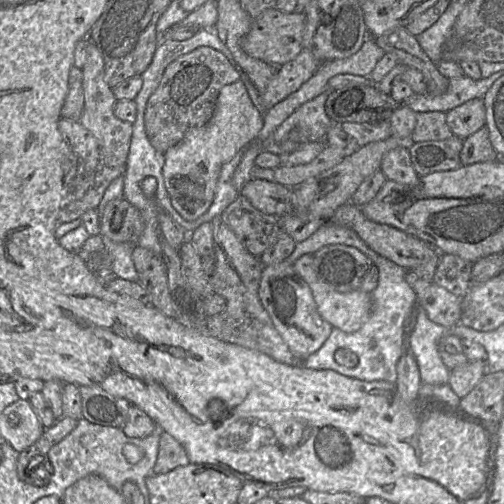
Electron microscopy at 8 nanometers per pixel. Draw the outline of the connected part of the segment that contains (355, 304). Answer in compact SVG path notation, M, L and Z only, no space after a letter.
M314 254L299 257L294 269L309 285L320 315L332 327L353 333L367 321L373 304L371 293L360 289L341 293L321 283L314 270Z

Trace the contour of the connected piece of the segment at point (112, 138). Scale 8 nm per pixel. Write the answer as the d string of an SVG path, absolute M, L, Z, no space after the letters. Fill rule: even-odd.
M90 40L87 48L87 59L82 68L82 73L84 109L79 122L115 157L126 162L133 133L133 124L122 121L115 116L114 105L117 99L113 94L113 90L105 81L104 59L101 52Z

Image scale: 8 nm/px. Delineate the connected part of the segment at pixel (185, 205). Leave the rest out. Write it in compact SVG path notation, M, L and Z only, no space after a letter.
M240 79L224 86L218 95L215 110L210 121L202 127L192 128L175 146L165 153L162 169L165 188L172 207L185 219L196 220L210 208L222 166L230 161L239 151L243 151L254 141L264 124L263 115L252 103L244 82Z

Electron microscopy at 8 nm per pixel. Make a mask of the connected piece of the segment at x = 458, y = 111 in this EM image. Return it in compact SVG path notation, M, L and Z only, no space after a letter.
M483 98L469 100L446 112L446 123L453 135L462 139L486 126L486 108Z

